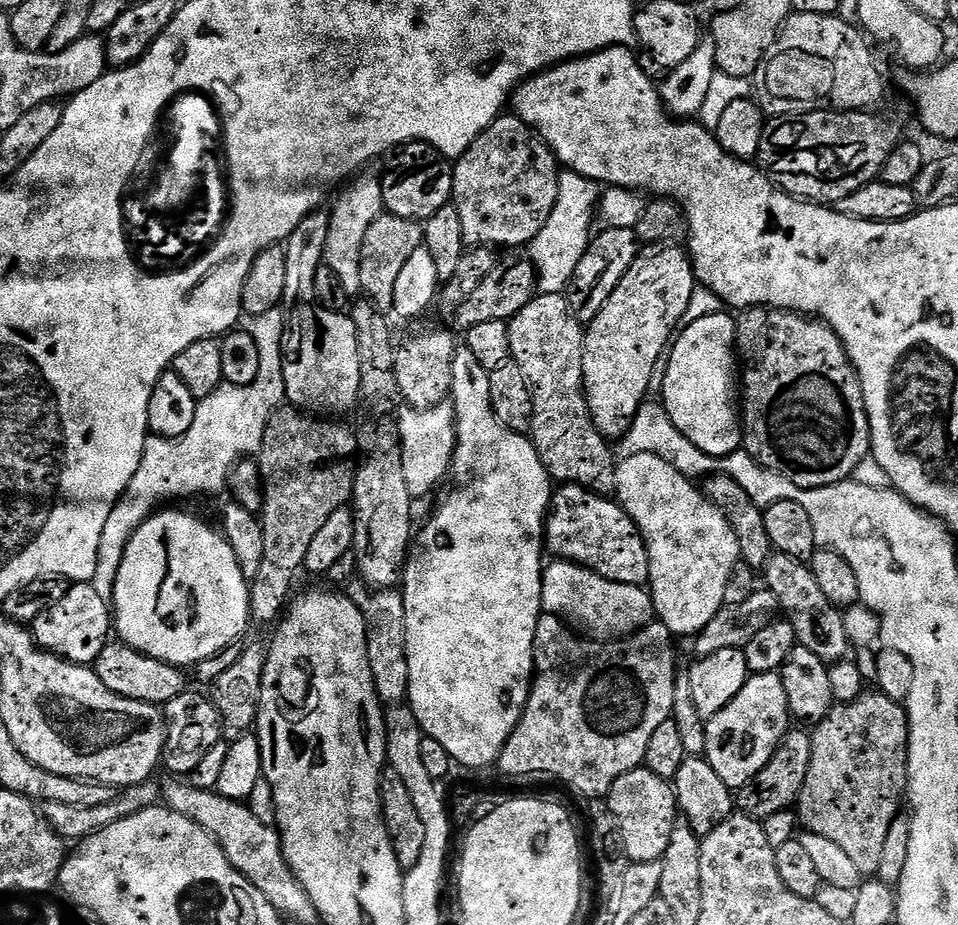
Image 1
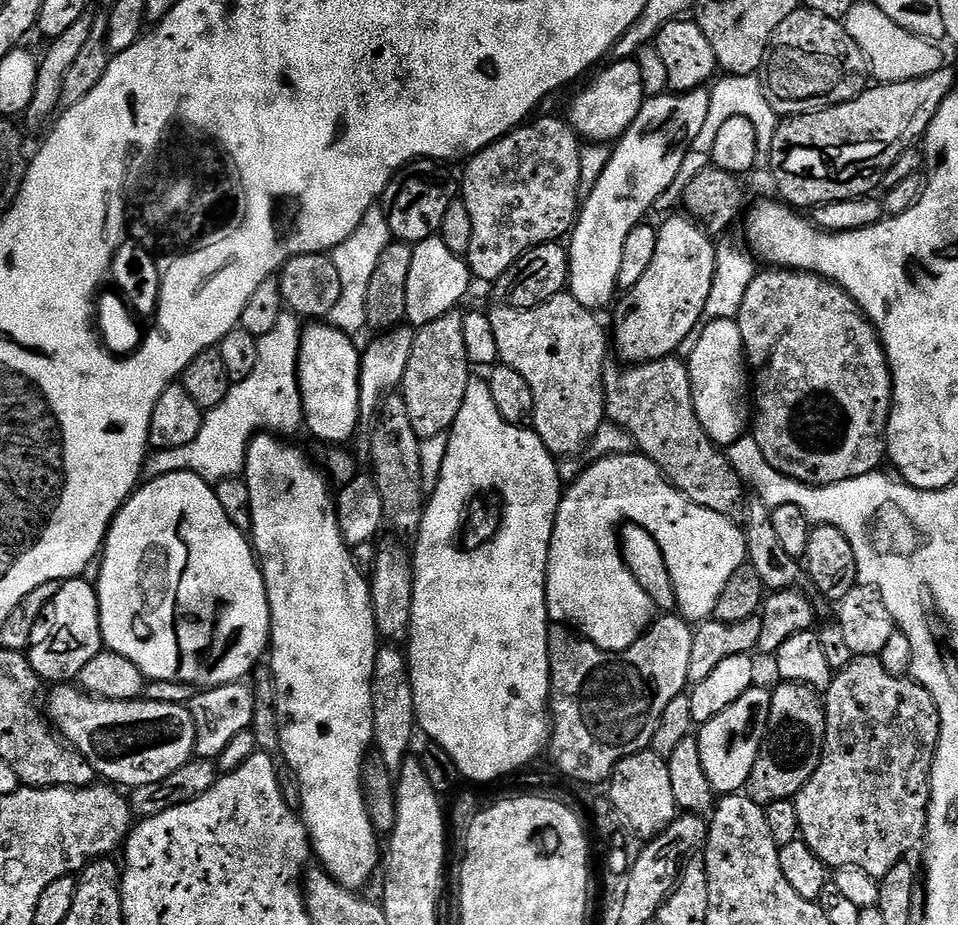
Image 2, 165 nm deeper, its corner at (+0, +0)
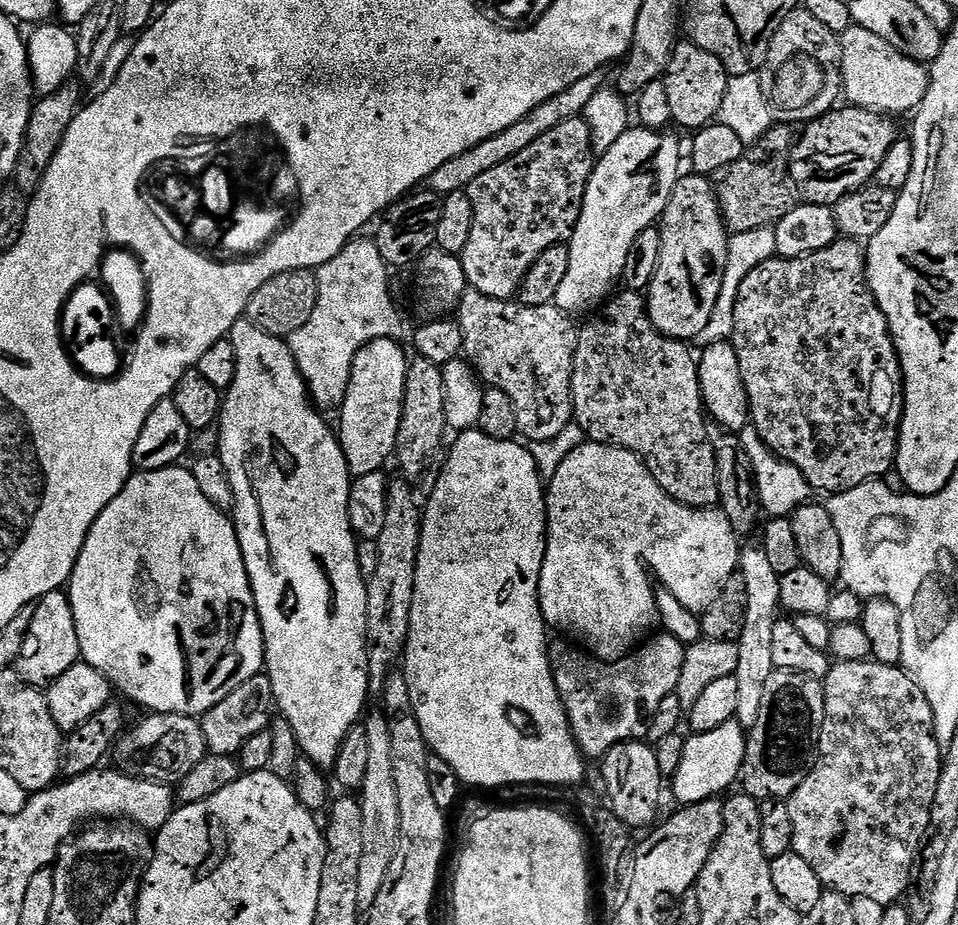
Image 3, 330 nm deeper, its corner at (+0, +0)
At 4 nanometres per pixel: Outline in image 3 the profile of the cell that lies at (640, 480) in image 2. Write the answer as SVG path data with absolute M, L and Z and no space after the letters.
M586 442L578 450L574 450L574 454L570 454L570 458L566 458L566 462L562 462L555 468L552 479L547 481L546 495L548 497L548 545L540 575L540 609L544 615L544 622L549 629L556 631L557 628L560 631L557 633L571 638L579 647L598 657L599 660L611 662L621 660L624 656L631 656L637 645L653 631L653 629L651 630L652 624L654 628L657 623L656 588L654 583L652 584L651 578L648 577L647 570L644 569L644 560L648 563L649 570L660 579L659 587L670 590L674 594L674 598L678 598L678 602L682 602L682 606L686 606L686 610L697 614L703 614L714 602L714 598L718 598L718 594L722 594L728 579L737 575L742 544L719 507L687 508L685 504L680 504L674 498L670 498L662 490L662 486L658 486L658 482L652 477L648 467L632 452L612 448L609 444Z

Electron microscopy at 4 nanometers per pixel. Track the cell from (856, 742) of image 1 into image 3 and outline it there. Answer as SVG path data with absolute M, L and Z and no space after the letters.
M874 659L841 660L829 667L828 675L824 677L824 721L820 735L820 747L816 767L798 786L798 790L788 800L790 822L794 822L794 838L792 851L797 852L814 869L814 874L823 882L825 889L841 892L849 898L871 898L882 905L895 904L905 899L910 882L910 870L914 866L914 858L918 854L918 846L926 834L926 826L930 826L930 806L934 806L934 794L938 790L940 777L940 761L942 745L938 742L934 730L934 710L930 710L930 702L926 702L926 694L912 681L912 677L903 667L895 664L880 664Z

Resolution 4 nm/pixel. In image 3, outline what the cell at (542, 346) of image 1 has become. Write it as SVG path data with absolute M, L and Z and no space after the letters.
M468 290L460 299L458 323L464 338L463 355L487 387L510 394L510 402L514 402L514 414L518 414L518 433L521 437L525 436L525 441L549 440L562 434L562 430L573 423L572 363L578 331L573 317L552 304L528 308L521 302L495 300L483 296L481 292Z

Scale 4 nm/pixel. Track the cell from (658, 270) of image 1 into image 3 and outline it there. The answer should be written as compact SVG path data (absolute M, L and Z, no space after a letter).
M681 175L658 227L662 254L658 258L658 270L646 289L648 313L662 335L692 342L710 320L726 272L730 233L720 216L713 181L707 176Z

